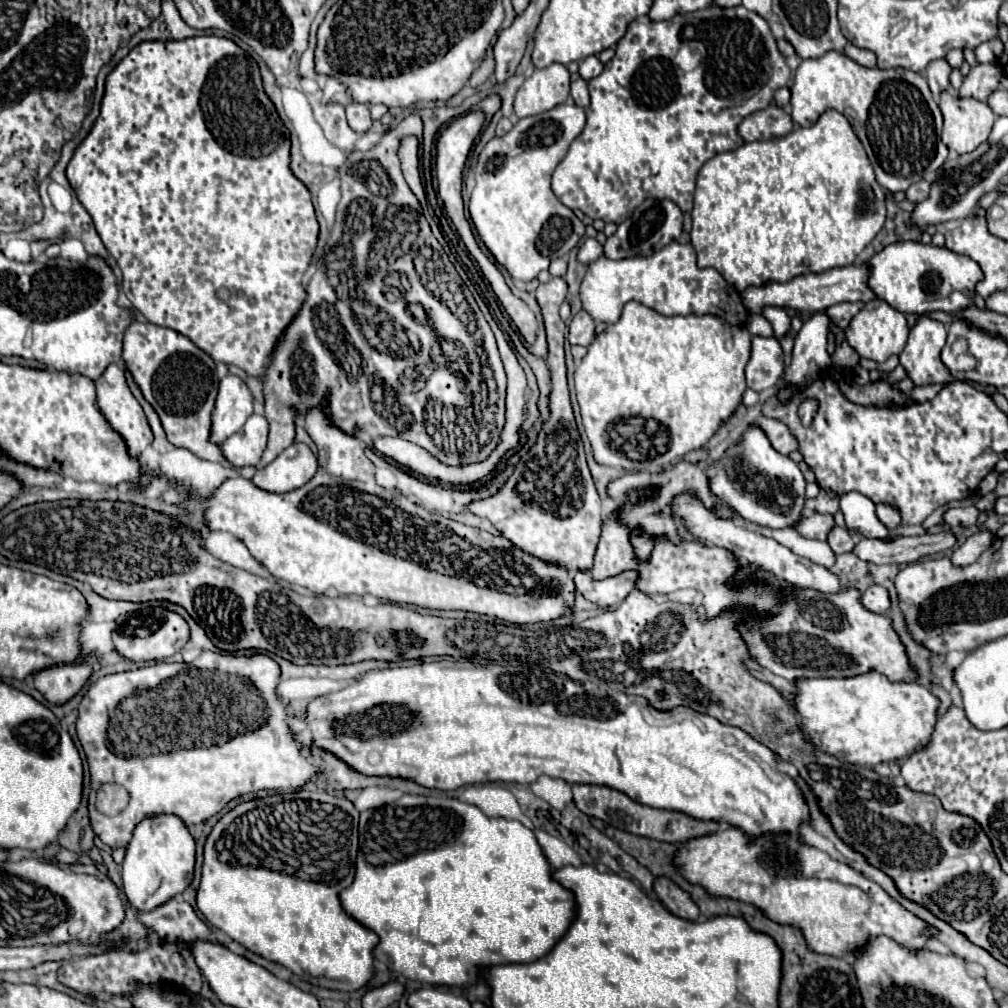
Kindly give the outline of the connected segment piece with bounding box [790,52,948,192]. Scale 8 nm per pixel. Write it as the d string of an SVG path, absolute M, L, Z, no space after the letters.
M828 52L818 60L800 62L790 92L790 114L798 126L812 126L828 108L844 114L864 144L878 184L890 192L908 190L924 176L936 172L948 156L948 148L940 140L942 112L918 72L906 68L866 68L842 52Z

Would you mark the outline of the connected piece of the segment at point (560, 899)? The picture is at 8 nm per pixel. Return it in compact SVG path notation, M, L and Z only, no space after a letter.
M402 796L400 800L380 806L376 810L364 810L360 814L360 852L356 858L356 876L352 886L340 892L340 902L344 910L356 918L366 928L374 930L380 936L378 946L374 948L374 956L380 960L390 960L388 966L392 972L408 978L430 984L448 984L448 986L466 986L478 982L478 966L492 964L508 964L508 962L534 962L548 954L548 950L566 934L572 918L574 918L574 894L564 890L550 876L550 866L536 842L536 836L530 828L520 824L518 820L506 818L488 818L480 808L460 802L456 798L446 796Z

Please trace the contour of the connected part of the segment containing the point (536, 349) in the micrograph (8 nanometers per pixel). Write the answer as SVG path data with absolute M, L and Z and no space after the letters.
M540 322L540 330L538 330L538 336L536 336L536 342L528 344L528 350L532 354L544 358L544 354L546 354L546 336L544 336L544 330L542 330L542 322Z

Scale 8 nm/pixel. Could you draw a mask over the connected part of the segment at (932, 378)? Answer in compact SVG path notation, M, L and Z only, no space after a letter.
M920 318L920 322L910 330L906 348L900 354L900 364L906 370L914 386L944 384L952 376L944 370L940 362L940 350L946 342L946 328L930 318Z

